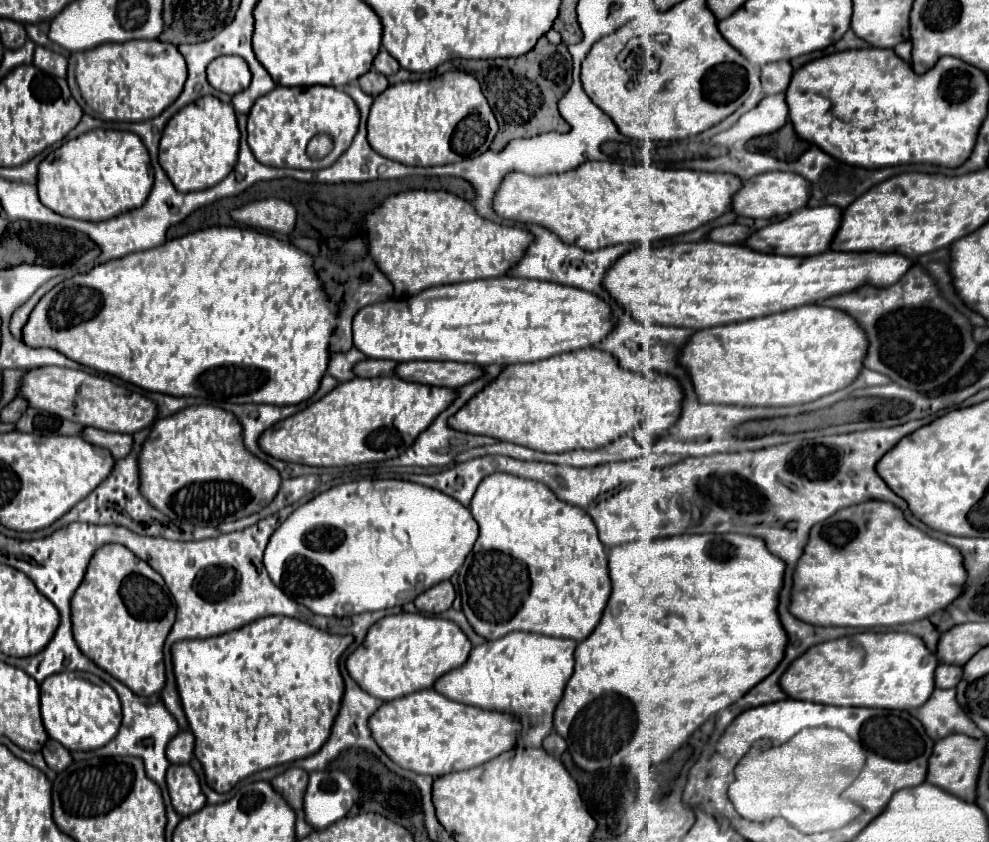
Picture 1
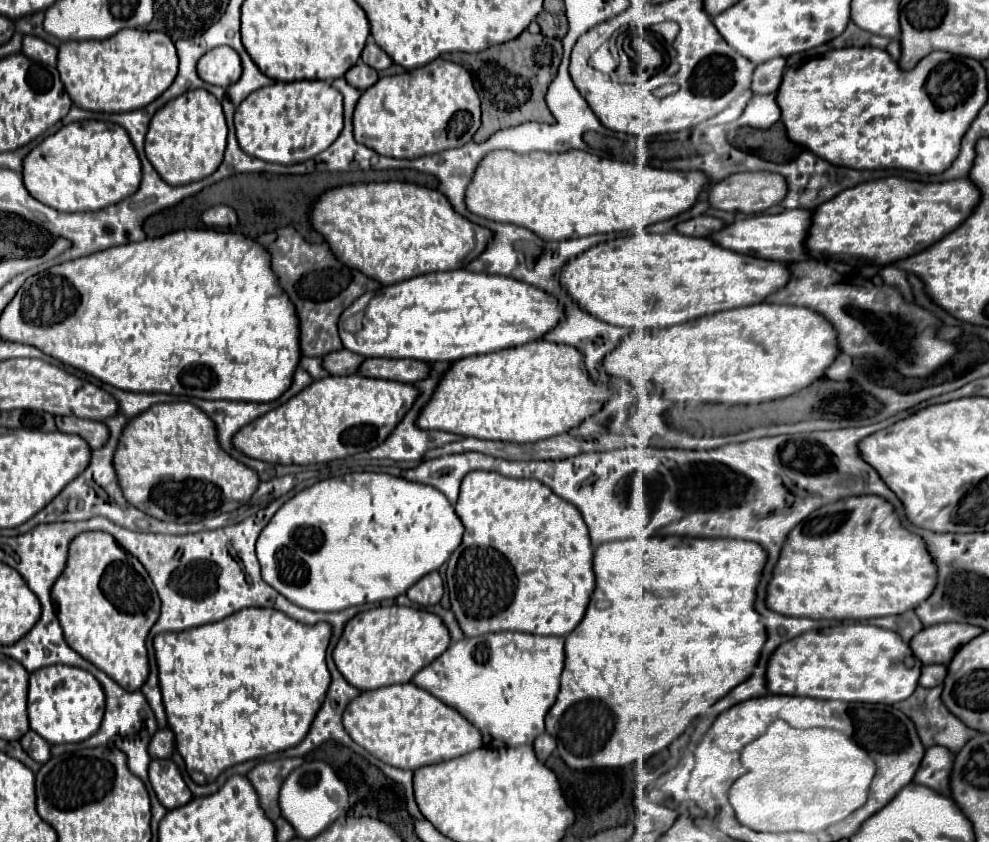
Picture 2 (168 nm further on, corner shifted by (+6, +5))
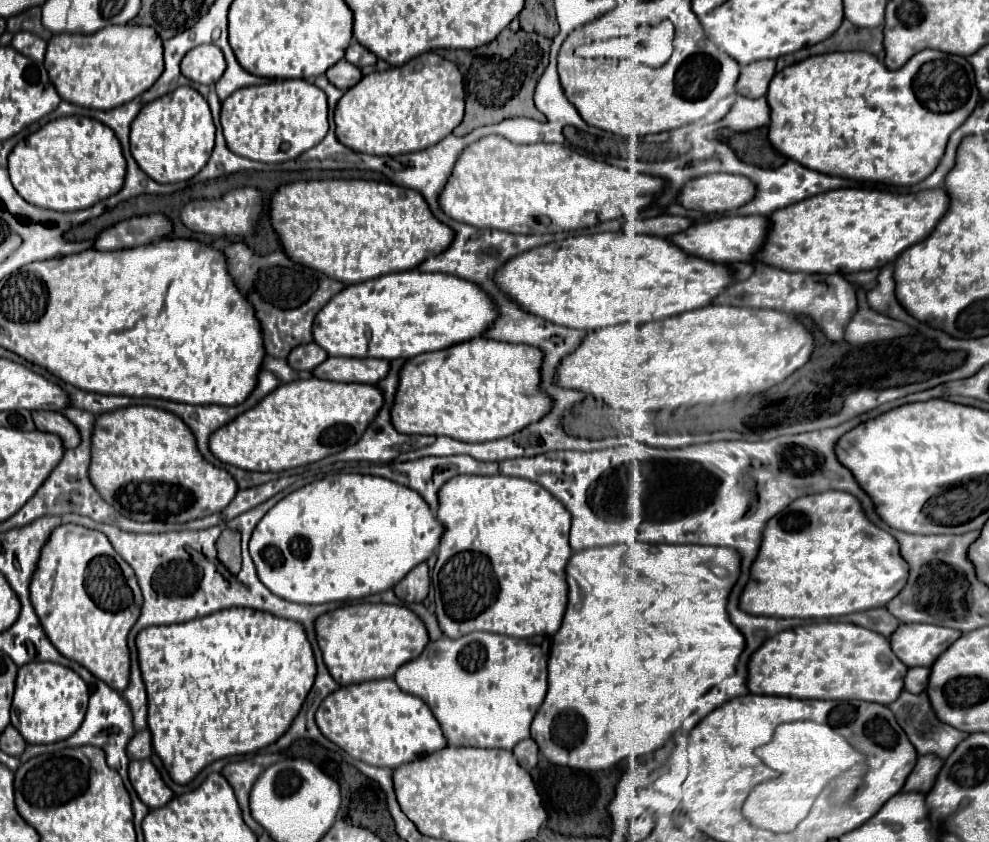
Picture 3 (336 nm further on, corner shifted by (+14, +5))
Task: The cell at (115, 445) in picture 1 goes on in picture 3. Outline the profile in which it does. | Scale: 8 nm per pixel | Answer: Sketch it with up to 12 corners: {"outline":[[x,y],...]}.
{"outline":[[32,411],[38,431],[60,435],[78,447],[78,429],[62,413]]}

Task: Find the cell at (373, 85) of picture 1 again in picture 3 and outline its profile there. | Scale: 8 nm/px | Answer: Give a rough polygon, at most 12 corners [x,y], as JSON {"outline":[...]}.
{"outline":[[342,59],[326,71],[328,81],[348,91],[362,79],[362,71]]}

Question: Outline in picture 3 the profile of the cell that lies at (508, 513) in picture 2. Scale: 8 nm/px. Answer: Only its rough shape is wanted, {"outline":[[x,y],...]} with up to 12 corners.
{"outline":[[456,475],[442,633],[554,635],[572,517],[520,477]]}

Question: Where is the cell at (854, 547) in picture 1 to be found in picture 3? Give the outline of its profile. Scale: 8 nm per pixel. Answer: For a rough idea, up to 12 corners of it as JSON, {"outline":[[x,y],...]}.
{"outline":[[844,491],[768,521],[750,615],[884,607],[910,565]]}

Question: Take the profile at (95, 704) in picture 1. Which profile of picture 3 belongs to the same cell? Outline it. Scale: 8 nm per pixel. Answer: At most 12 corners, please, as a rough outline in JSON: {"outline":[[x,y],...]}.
{"outline":[[44,661],[18,669],[12,727],[28,743],[68,739],[88,687]]}

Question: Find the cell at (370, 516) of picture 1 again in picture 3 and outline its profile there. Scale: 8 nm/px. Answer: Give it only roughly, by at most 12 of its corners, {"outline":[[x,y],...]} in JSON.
{"outline":[[338,473],[252,533],[292,603],[392,589],[444,525],[410,487]]}

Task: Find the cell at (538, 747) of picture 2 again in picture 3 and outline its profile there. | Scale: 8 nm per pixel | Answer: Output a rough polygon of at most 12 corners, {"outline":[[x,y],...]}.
{"outline":[[525,739],[514,747],[514,756],[526,771],[538,763],[538,746]]}

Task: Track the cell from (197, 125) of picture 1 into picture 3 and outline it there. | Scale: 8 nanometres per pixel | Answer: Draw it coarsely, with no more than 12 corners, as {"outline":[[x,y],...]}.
{"outline":[[206,99],[146,103],[130,151],[156,183],[188,181],[214,149]]}

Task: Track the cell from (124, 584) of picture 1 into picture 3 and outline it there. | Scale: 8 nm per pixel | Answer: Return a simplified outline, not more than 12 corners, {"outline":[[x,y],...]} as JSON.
{"outline":[[56,527],[30,599],[118,693],[142,591],[104,533]]}

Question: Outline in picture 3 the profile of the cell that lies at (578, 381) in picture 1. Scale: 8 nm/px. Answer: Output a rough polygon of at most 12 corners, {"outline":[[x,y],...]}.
{"outline":[[494,339],[408,359],[406,435],[494,441],[542,419],[542,351]]}

